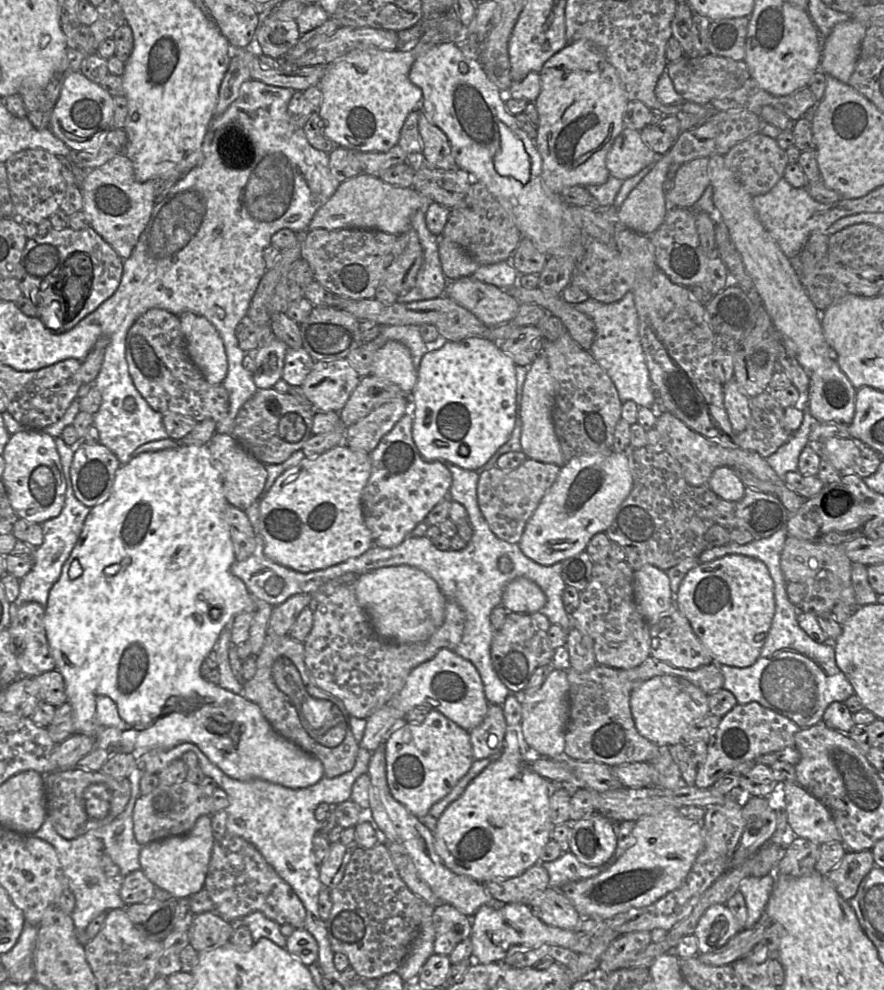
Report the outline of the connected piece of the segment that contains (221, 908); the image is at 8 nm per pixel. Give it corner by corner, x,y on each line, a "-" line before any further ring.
226,833
222,839
215,840
204,889
206,889
210,899
215,905
214,912
227,922
233,922
249,913
259,911
280,926
289,924
295,929
304,928
306,910
297,894
293,891
291,886
277,874
273,867
267,863
257,848
242,837
227,835

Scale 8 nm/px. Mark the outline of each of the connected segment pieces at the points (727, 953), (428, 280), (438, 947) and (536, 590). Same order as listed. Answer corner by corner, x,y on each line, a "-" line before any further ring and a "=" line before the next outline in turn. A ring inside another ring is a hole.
763,911
751,928
740,930
720,948
708,953
698,953
697,957
702,963
707,965
721,966
732,964
735,960
750,952
754,945
761,939
769,924
771,924
771,919
=
420,209
411,218
411,226
417,232
423,250
423,263
417,273
414,287
407,293
398,296
397,302
408,303
435,299
445,294
448,279
445,277
438,253
439,236
433,235
426,226
425,213
427,209
=
439,903
431,918
435,929
435,954
449,956
458,943
470,938
472,919
452,905
=
517,577
508,583
502,593
503,606
508,613
530,614
540,612
546,603
541,588
525,577

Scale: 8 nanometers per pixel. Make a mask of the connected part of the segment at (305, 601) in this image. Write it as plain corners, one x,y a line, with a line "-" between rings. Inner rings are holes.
300,593
288,598
284,603
273,607
267,634
278,636
289,635
290,629
300,612
304,608
313,608
313,606
312,595

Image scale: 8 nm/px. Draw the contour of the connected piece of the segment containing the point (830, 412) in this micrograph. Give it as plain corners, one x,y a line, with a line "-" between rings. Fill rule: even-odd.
837,361
810,374
808,406
818,422
848,427
855,413
856,390

